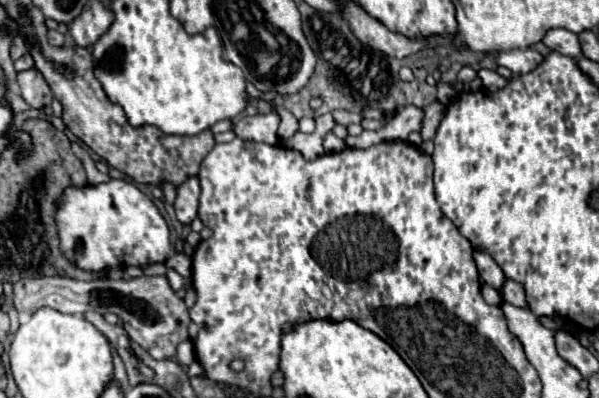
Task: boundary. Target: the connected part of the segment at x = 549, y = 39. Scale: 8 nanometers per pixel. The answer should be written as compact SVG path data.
M556 28L556 30L550 30L544 40L542 40L550 50L554 52L560 52L564 56L570 56L570 58L578 58L582 56L582 48L580 48L580 40L574 32L568 32L568 30L562 30L562 28Z

